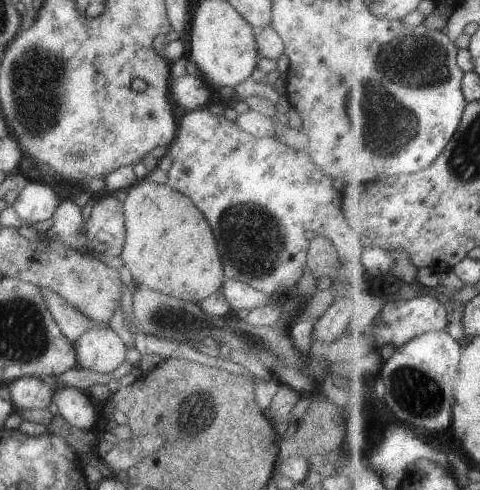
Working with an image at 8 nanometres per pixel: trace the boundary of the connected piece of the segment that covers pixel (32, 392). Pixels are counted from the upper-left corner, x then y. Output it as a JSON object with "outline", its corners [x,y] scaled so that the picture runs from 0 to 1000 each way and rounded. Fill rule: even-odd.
{"outline":[[[46,767],[13,784],[31,837],[98,835],[110,792],[75,767]]]}

